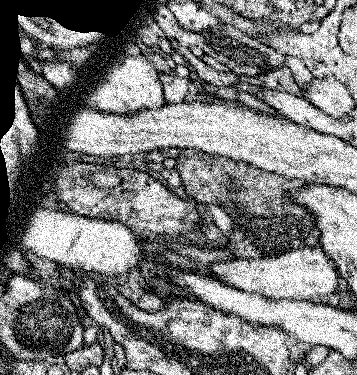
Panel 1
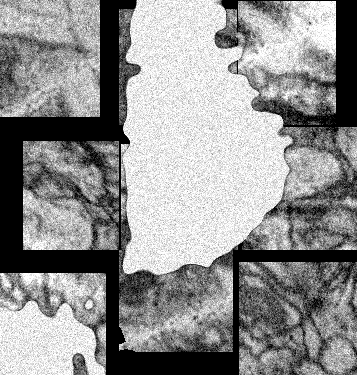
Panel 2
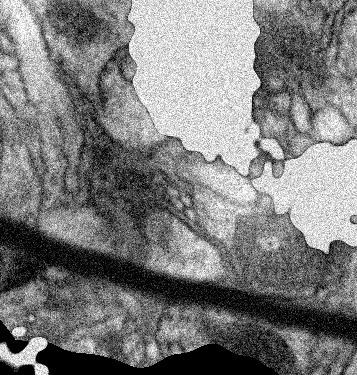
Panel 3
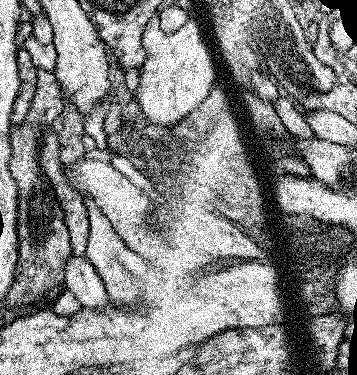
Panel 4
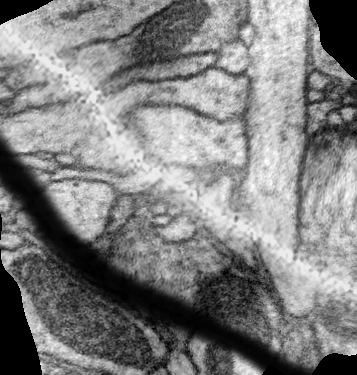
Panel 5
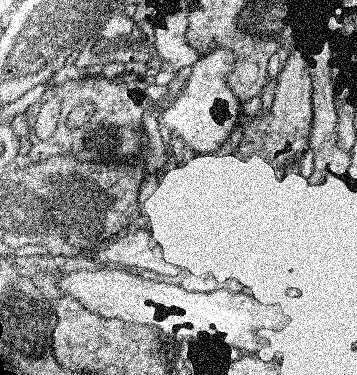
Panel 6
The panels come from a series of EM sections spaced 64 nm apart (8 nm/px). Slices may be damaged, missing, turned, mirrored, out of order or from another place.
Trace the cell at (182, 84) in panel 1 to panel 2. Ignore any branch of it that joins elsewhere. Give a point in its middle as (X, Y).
(107, 234)

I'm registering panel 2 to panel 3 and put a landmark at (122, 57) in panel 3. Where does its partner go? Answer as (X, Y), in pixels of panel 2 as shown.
(27, 173)

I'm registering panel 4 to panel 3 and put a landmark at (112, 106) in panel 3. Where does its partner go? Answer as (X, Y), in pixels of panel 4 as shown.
(148, 71)

